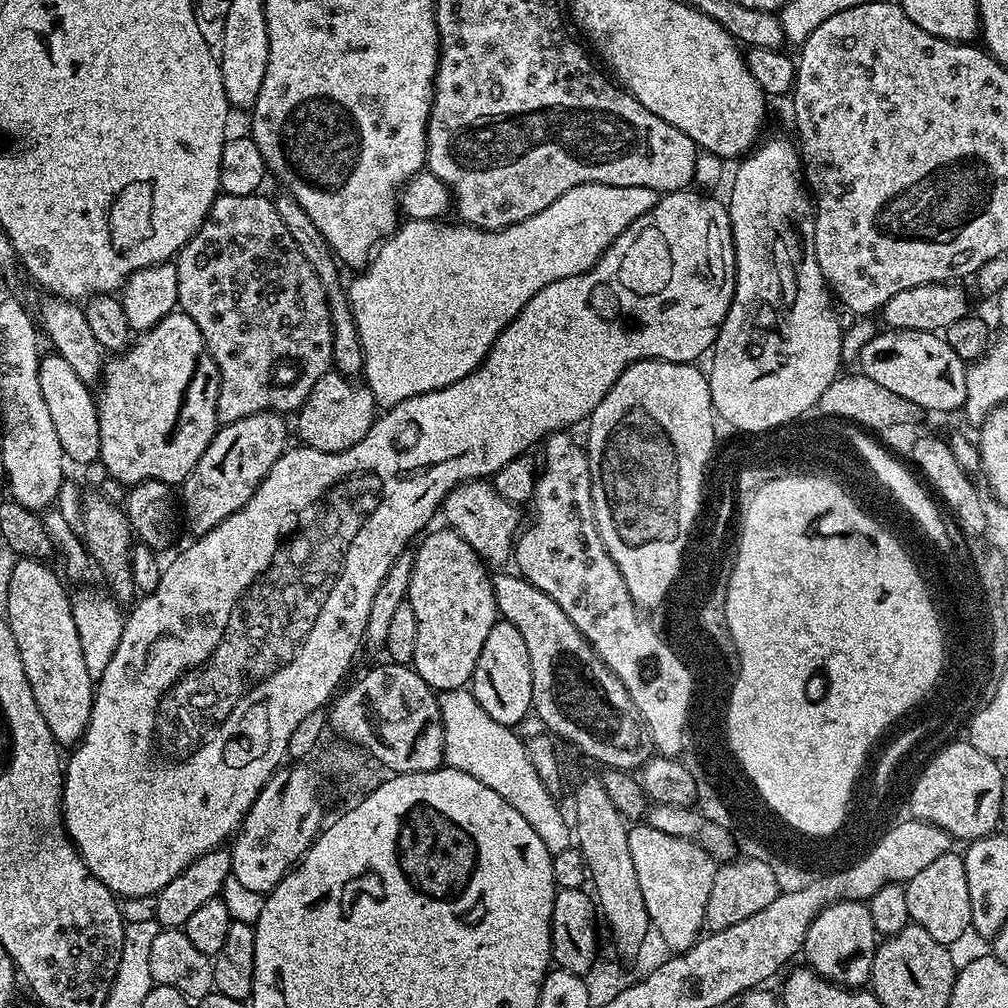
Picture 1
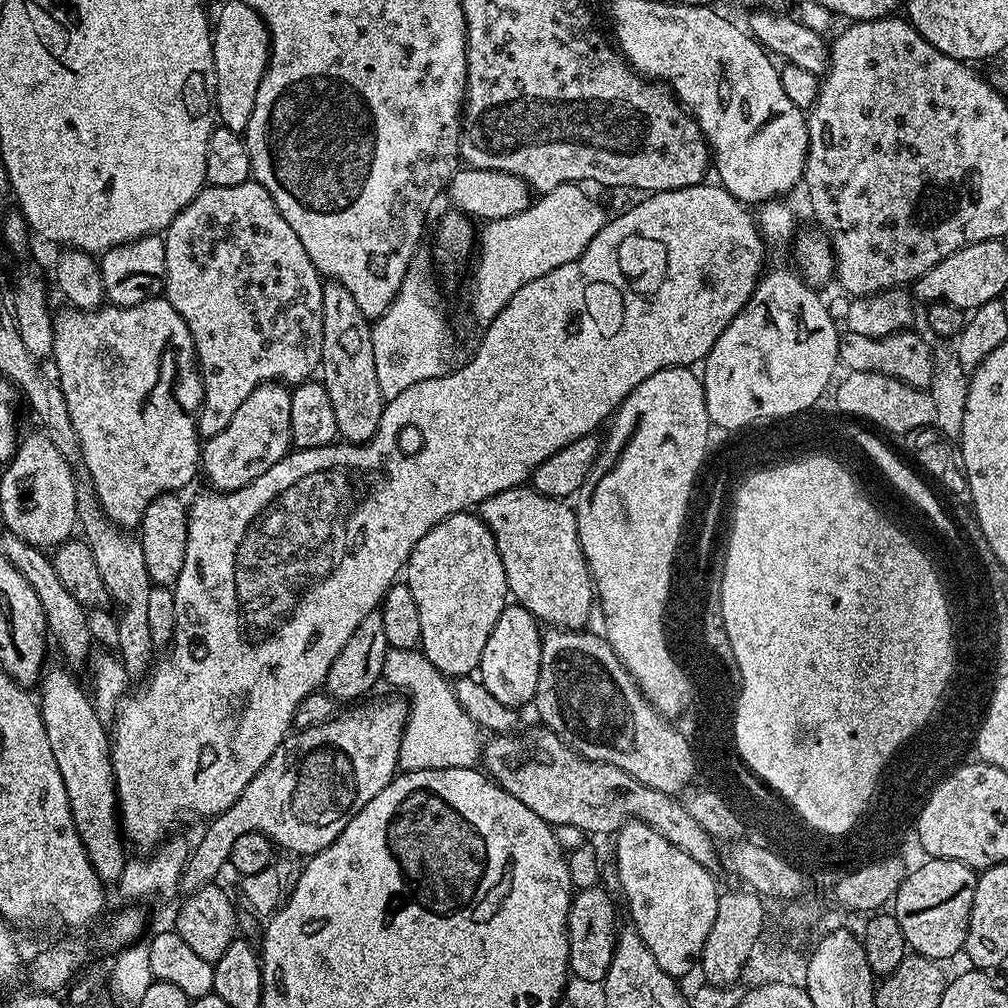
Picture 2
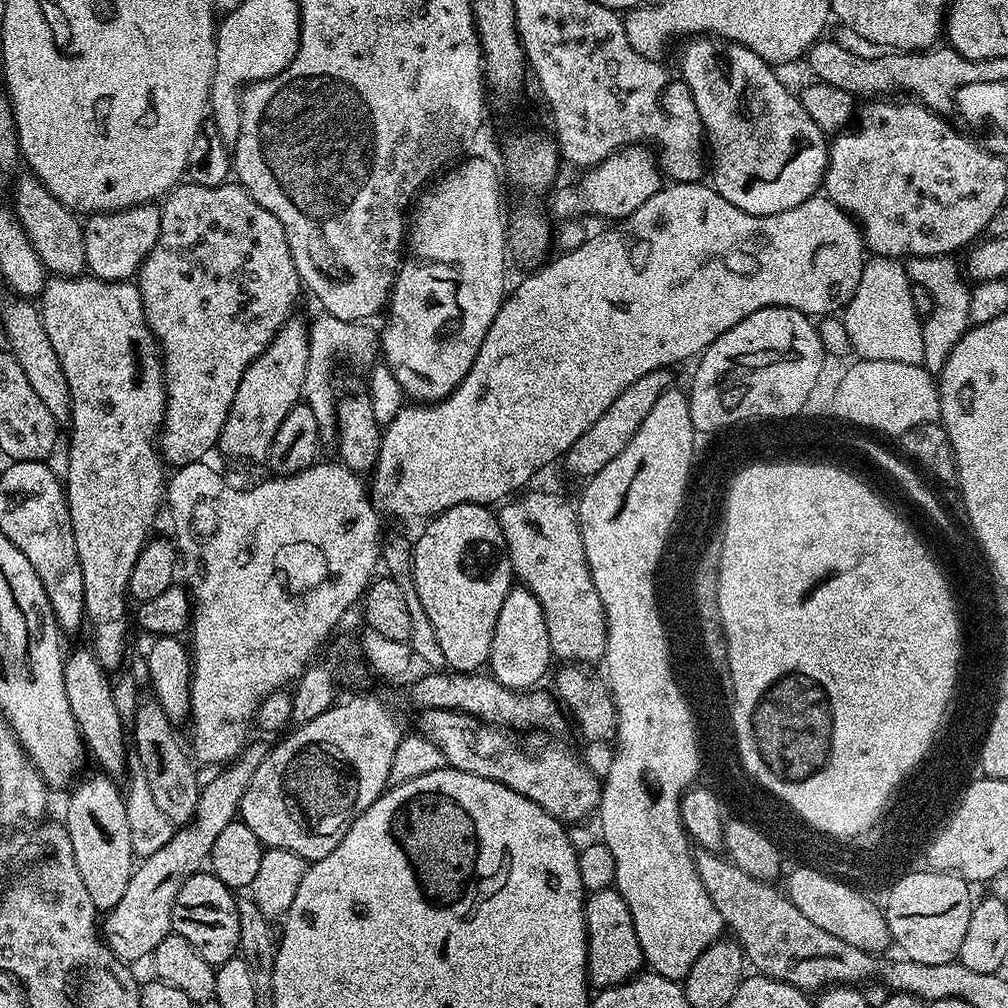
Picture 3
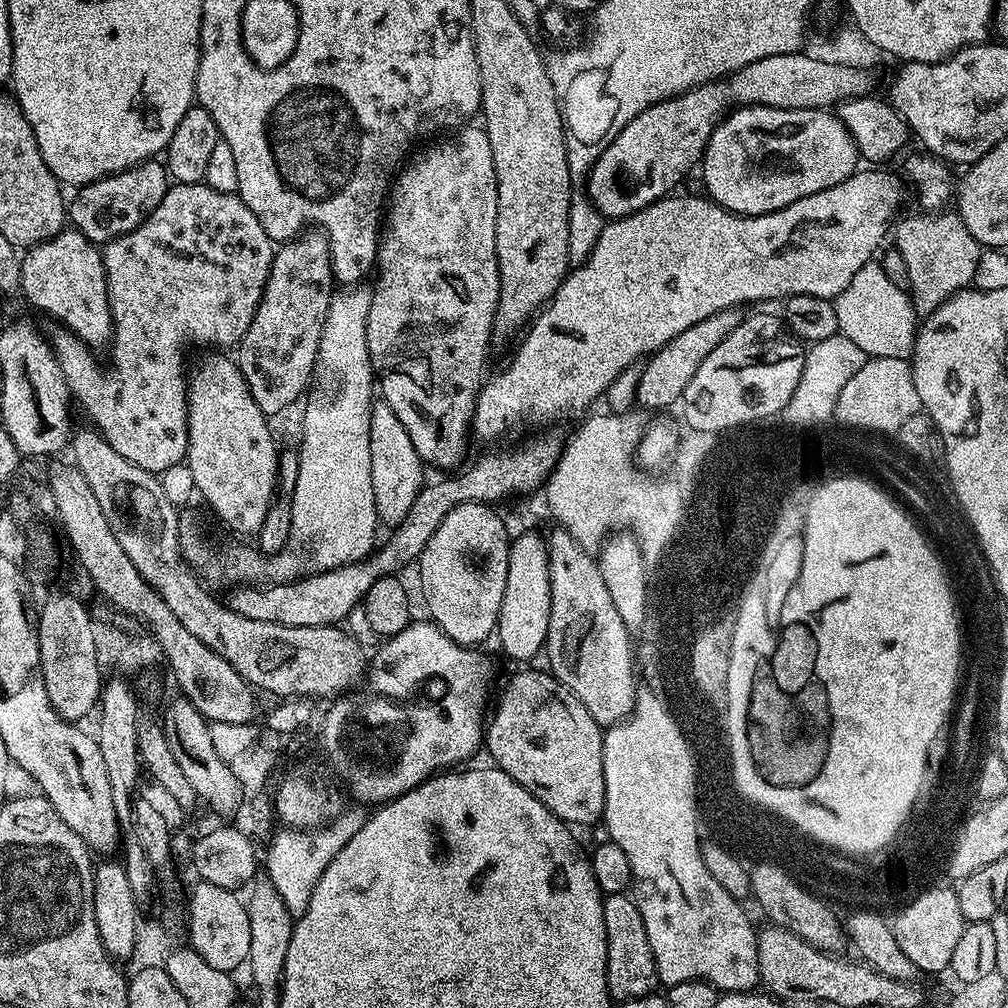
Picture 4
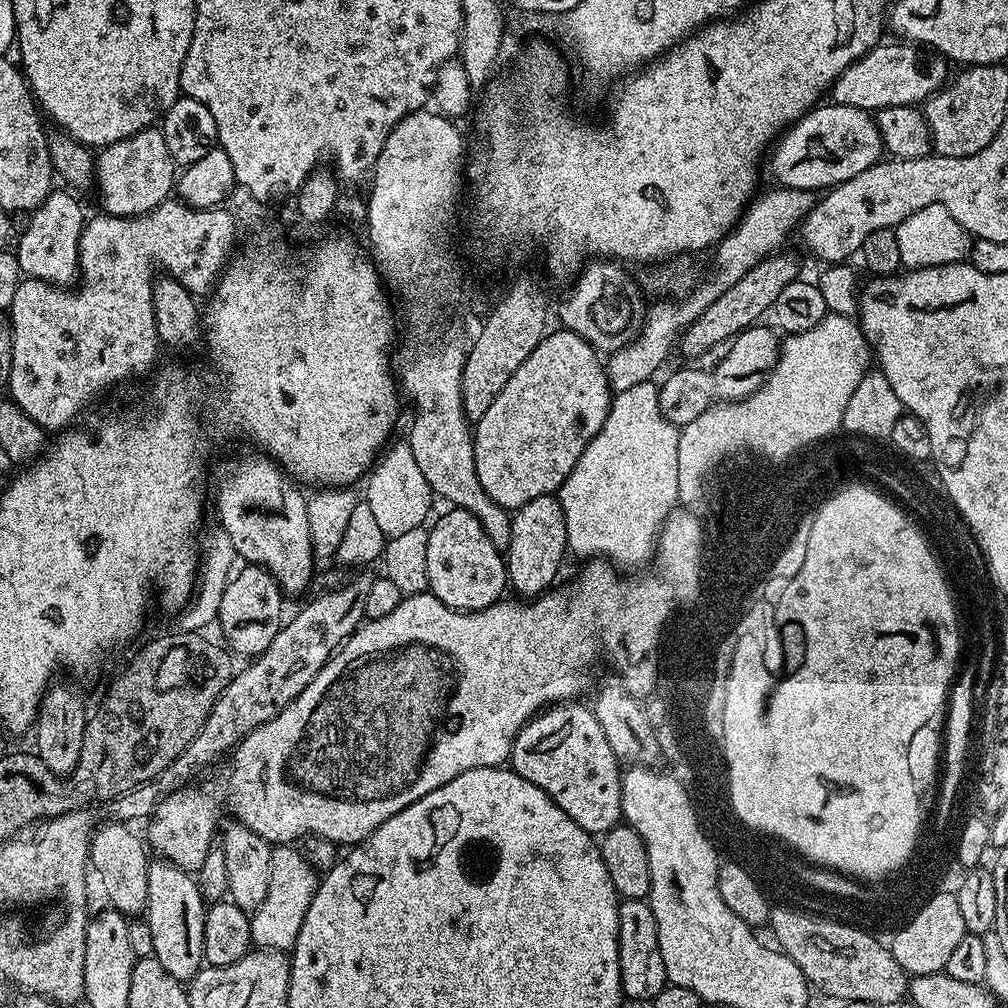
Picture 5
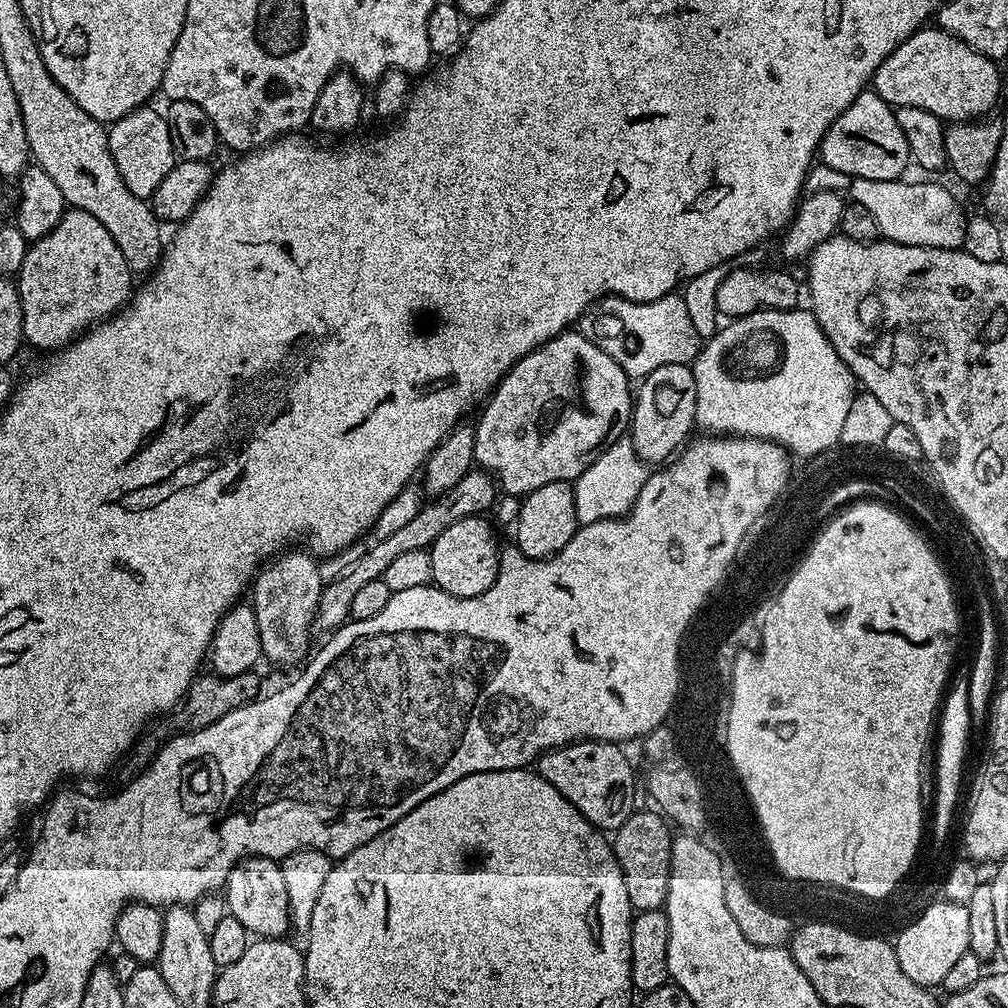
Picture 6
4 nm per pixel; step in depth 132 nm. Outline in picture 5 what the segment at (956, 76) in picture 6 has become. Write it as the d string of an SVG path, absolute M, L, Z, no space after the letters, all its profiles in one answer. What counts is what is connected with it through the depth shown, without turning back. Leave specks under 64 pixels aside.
M881 42L833 82L830 100L865 110L879 110L890 106L923 105L929 96L940 91L950 79L949 61L943 56L911 42Z

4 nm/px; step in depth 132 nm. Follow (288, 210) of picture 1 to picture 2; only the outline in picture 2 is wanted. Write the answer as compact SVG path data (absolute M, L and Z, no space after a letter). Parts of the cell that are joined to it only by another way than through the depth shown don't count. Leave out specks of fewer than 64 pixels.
M336 281L323 283L323 328L322 358L320 359L320 378L330 397L334 409L335 426L339 437L349 444L364 444L372 440L381 422L386 403L378 385L378 376L374 363L374 346L369 319L364 316L354 301L353 295Z

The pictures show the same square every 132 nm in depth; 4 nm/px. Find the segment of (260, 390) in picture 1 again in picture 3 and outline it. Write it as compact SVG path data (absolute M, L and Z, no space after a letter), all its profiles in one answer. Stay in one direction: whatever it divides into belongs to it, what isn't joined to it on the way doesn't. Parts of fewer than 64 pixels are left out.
M191 182L181 183L167 193L160 217L162 226L158 234L158 242L154 242L154 246L148 251L148 255L144 257L138 269L138 287L144 303L144 317L148 319L148 329L156 338L164 365L166 407L164 422L158 432L158 448L169 465L199 464L207 457L204 455L211 448L213 451L219 445L222 426L234 402L234 394L238 394L238 382L242 382L242 374L246 374L250 362L258 358L258 354L268 349L268 343L275 338L281 326L293 315L292 307L295 306L300 292L302 293L302 285L298 270L294 266L294 258L290 254L290 246L286 242L286 230L282 230L282 222L278 222L278 218L274 218L270 210L258 206L258 202L254 202L251 194L245 188L241 188L239 183L225 182L217 188L198 186Z

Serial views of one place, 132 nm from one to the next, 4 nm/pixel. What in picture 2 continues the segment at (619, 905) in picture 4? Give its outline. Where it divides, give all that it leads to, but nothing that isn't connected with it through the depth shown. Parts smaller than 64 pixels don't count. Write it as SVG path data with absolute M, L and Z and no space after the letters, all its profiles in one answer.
M604 886L582 888L573 895L568 911L568 971L573 977L601 982L610 970L616 949L616 904Z

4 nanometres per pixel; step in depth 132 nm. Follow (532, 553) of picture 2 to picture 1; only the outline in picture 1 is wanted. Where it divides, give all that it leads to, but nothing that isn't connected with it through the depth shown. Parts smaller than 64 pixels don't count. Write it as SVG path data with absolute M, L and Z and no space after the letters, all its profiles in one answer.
M487 479L467 480L464 484L456 485L444 499L442 520L444 516L443 523L458 533L480 555L481 560L489 565L504 566L513 555L514 541L522 528L520 512L521 509L502 498Z

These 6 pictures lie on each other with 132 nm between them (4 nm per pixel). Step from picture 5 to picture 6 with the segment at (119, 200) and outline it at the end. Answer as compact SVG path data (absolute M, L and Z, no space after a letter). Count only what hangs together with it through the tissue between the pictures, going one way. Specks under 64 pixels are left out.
M152 106L135 108L121 120L111 121L108 128L108 149L114 158L114 166L118 166L118 174L122 174L122 182L126 182L126 190L130 194L151 198L171 168L177 164L178 157L170 142L170 130L167 119L160 116Z

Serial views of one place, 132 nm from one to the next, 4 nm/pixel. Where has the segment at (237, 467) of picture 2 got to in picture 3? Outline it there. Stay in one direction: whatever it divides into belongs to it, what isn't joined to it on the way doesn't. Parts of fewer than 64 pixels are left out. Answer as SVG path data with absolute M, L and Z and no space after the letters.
M290 318L281 326L275 338L268 343L268 349L250 362L246 374L242 374L242 382L238 382L238 394L234 394L234 402L222 426L218 445L218 452L232 460L249 460L252 464L258 463L259 460L260 463L267 461L274 434L278 434L278 426L282 426L282 418L290 414L295 404L301 403L303 383L306 382L307 359L310 358L309 325L296 319Z

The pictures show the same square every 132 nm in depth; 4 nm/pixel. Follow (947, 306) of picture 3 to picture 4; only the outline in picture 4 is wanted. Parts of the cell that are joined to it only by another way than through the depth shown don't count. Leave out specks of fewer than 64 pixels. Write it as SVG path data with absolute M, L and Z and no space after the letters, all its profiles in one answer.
M912 214L908 218L912 221L912 252L903 252L902 259L906 264L909 275L908 288L917 301L924 300L925 313L934 312L939 304L943 304L956 292L965 291L974 278L974 270L978 267L978 258L982 245L966 230L959 215L944 216L948 214Z

